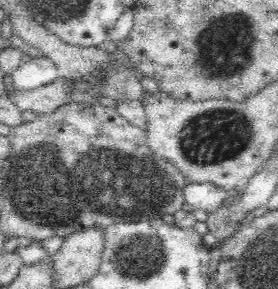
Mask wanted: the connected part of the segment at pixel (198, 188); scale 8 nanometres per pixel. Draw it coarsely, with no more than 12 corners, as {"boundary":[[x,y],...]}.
{"boundary":[[190,182],[184,200],[194,209],[216,212],[229,194],[212,183]]}

